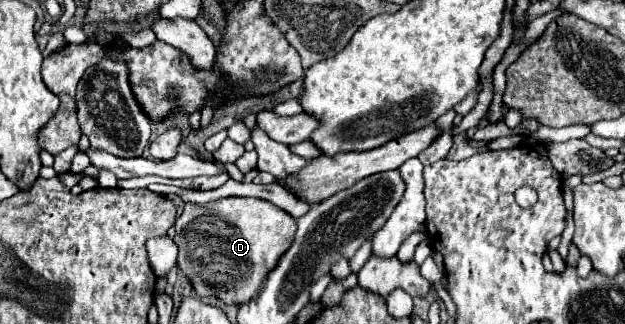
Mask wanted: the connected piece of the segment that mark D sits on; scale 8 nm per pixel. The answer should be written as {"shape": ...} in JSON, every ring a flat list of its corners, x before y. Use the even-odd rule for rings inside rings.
{"shape":[[222,198,206,206,186,204,176,220,174,242,178,246,178,268,188,276,198,296,216,296,226,304,242,304,258,294,260,282,290,248,296,232,296,220,282,208,260,198]]}

